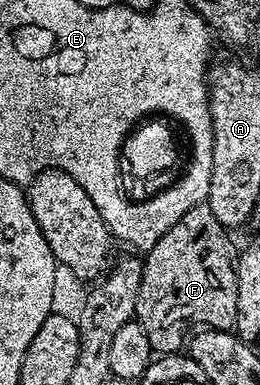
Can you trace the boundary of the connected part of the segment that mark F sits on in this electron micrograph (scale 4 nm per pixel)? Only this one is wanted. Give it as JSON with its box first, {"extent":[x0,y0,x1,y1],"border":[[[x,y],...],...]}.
{"extent":[134,204,238,356],"border":[[[203,204],[196,208],[188,208],[188,212],[184,212],[184,216],[180,216],[180,220],[176,220],[176,224],[172,224],[172,228],[168,228],[168,232],[164,232],[164,236],[160,236],[160,240],[156,240],[154,247],[151,250],[145,251],[142,264],[142,283],[136,296],[134,318],[142,326],[144,332],[147,333],[148,340],[151,342],[151,348],[154,352],[165,356],[181,351],[184,346],[184,338],[182,342],[182,329],[185,328],[186,322],[191,322],[194,328],[234,330],[234,325],[236,324],[236,280],[238,279],[238,271],[236,269],[235,255],[233,253],[230,255],[230,236],[232,236],[231,231],[224,224],[220,224],[219,220],[216,220],[212,208]]]}

